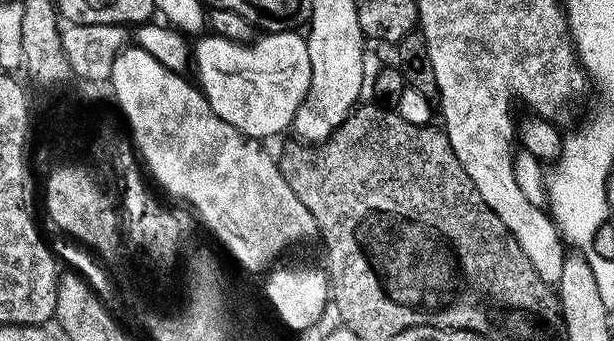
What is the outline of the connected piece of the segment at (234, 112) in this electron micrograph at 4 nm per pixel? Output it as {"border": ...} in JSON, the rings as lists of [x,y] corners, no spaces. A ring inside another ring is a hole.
{"border":[[[282,30],[276,34],[267,32],[262,36],[264,38],[256,37],[250,44],[208,36],[209,38],[203,38],[193,46],[193,68],[195,64],[195,74],[199,77],[197,85],[213,112],[218,118],[225,120],[225,124],[256,140],[271,138],[292,125],[294,114],[309,92],[311,72],[307,39],[302,33]]]}

